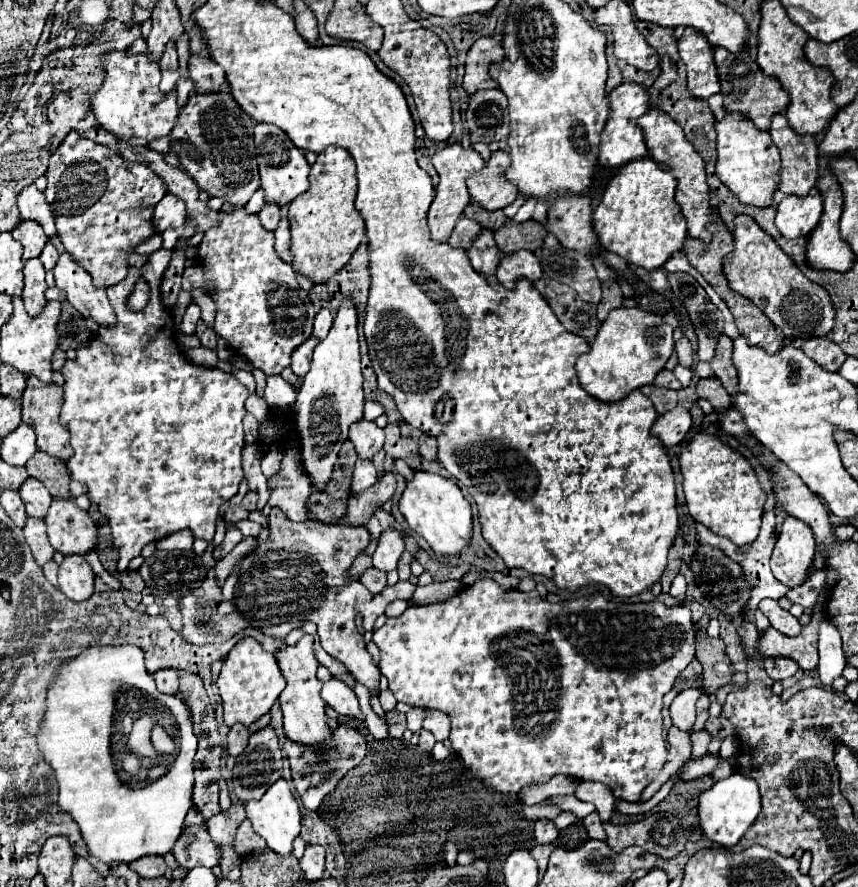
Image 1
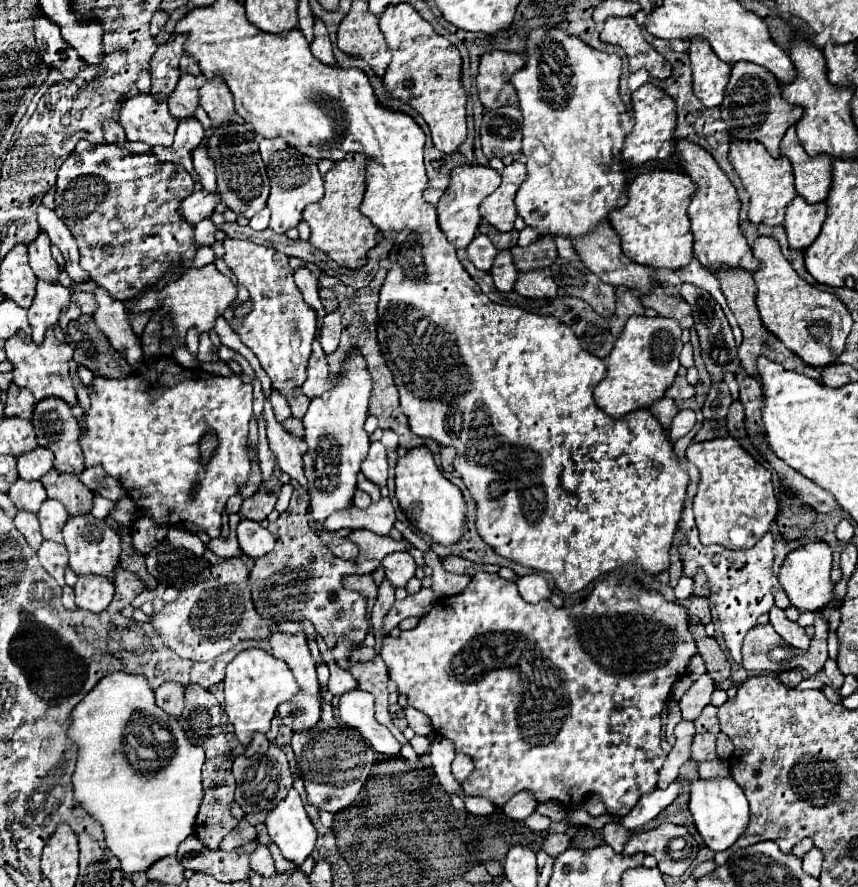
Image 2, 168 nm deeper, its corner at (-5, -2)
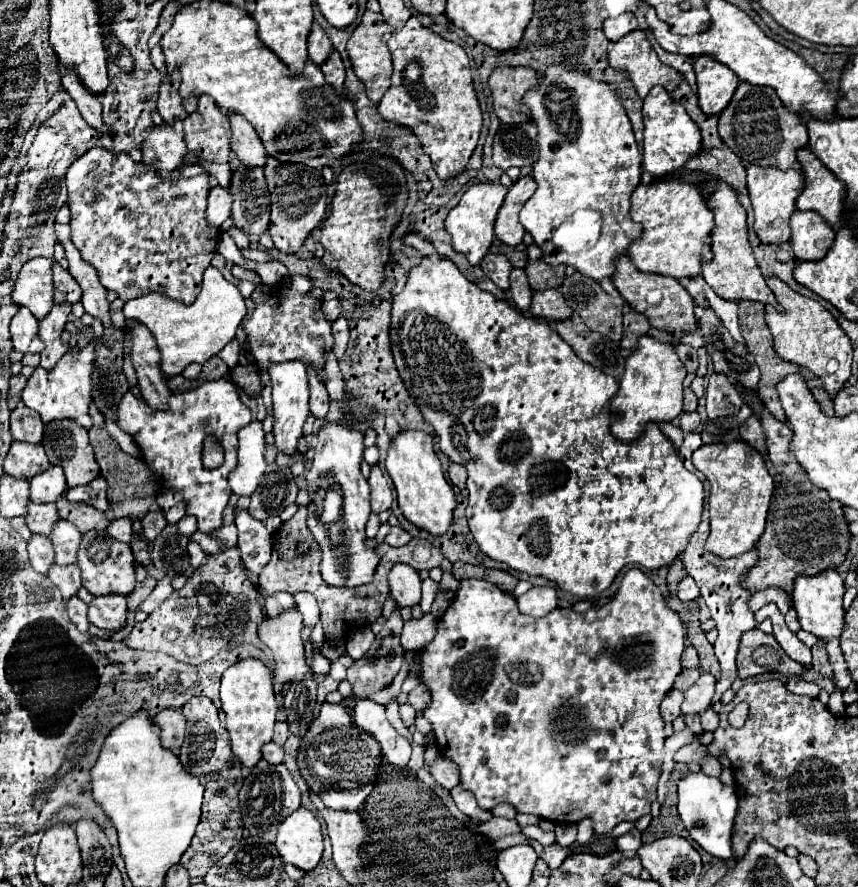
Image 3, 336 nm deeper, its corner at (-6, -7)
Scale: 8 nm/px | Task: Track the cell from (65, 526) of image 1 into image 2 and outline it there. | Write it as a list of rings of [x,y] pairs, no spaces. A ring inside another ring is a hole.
[[[90,513],[70,517],[62,529],[62,535],[64,535],[64,545],[68,549],[68,555],[70,555],[70,567],[74,569],[76,575],[108,577],[108,573],[112,573],[120,555],[120,537],[102,519],[96,519]]]

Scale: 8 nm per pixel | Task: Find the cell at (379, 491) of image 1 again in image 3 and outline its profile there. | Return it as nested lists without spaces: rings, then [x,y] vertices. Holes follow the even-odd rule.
[[[391,526],[391,532],[387,536],[387,544],[389,546],[399,548],[399,546],[405,546],[409,540],[411,540],[411,536],[401,526]]]

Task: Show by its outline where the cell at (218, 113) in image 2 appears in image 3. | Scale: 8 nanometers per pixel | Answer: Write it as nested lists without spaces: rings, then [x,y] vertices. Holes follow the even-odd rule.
[[[229,116],[231,122],[231,150],[245,168],[263,168],[267,162],[267,152],[259,142],[253,126],[241,116]]]

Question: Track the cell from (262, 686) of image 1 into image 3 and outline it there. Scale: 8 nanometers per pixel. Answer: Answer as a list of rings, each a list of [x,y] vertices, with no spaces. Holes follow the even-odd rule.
[[[249,658],[233,664],[225,670],[221,678],[221,704],[225,712],[225,726],[231,738],[233,754],[243,762],[243,766],[253,768],[261,760],[261,746],[271,742],[273,724],[277,714],[277,702],[273,694],[273,674],[261,660]]]

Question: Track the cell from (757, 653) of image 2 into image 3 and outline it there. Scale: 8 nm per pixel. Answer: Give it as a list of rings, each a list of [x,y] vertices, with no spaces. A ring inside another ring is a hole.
[[[759,628],[749,630],[749,632],[745,632],[741,636],[739,652],[737,652],[737,674],[739,674],[739,678],[753,678],[753,676],[765,674],[765,672],[767,674],[783,674],[783,676],[787,676],[787,674],[799,674],[803,670],[805,670],[805,666],[801,668],[797,662],[791,662],[787,658],[787,654],[779,648],[777,640],[773,636],[763,634]]]

